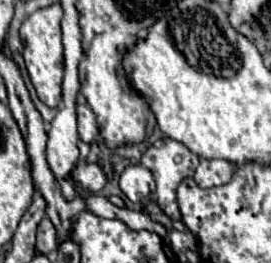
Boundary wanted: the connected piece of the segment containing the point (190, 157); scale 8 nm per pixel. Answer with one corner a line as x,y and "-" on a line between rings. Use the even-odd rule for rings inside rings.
164,136
148,146
140,164
154,174
156,202
160,210
172,220
180,220
182,216
178,208
176,188
184,178
194,176
198,156
190,152
182,142

